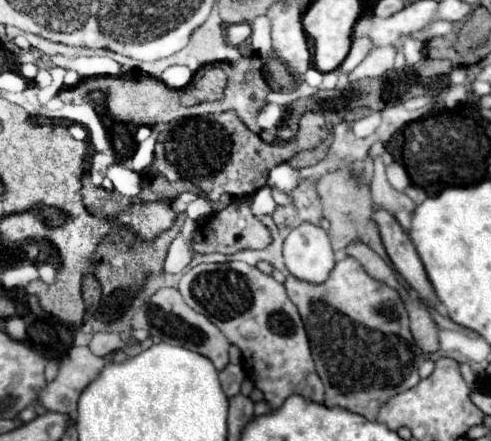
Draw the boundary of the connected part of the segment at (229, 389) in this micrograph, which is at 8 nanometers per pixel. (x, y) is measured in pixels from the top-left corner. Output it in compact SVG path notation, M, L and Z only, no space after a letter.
M228 364L224 370L220 370L220 384L226 396L236 396L240 392L240 384L246 378L246 372L240 364Z

